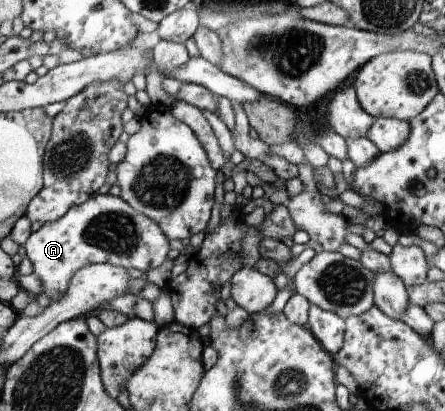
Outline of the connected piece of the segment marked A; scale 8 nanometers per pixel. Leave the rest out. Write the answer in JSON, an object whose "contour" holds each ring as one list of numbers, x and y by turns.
{"contour":[[110,193,96,195,88,199,82,205,71,207,62,218,55,222,45,223,38,231,32,232,25,243,26,255,32,262,34,274,42,283,40,294,49,299,63,296,70,285,70,279,76,271,92,264,109,263,126,269,134,268,147,272,156,269,164,263,170,247,168,237,163,229,146,215,136,211,134,207,122,199]]}

